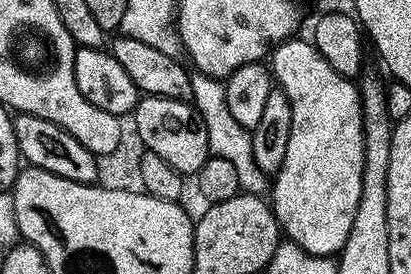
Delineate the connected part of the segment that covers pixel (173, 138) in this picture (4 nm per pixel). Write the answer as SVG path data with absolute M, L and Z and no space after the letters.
M143 96L132 116L136 119L136 131L140 131L143 146L160 155L160 159L164 159L164 163L171 165L177 173L196 175L212 155L208 147L208 131L190 101Z

